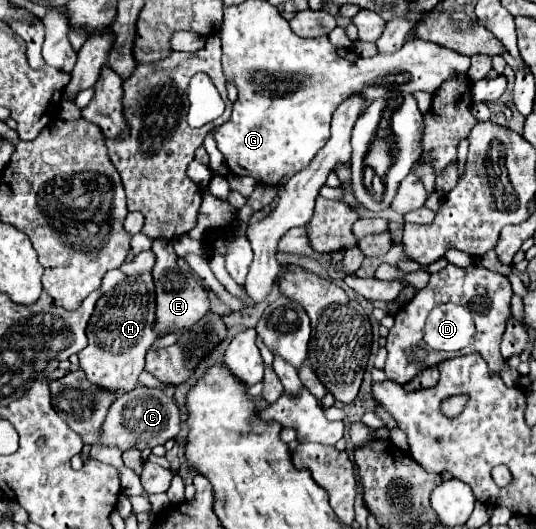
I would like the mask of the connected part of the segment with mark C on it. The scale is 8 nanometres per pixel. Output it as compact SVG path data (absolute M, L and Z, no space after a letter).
M136 386L132 392L122 394L110 408L108 418L102 426L102 442L116 444L120 450L128 448L154 448L176 438L180 432L180 408L172 396L166 396L162 390L152 390L146 386Z

